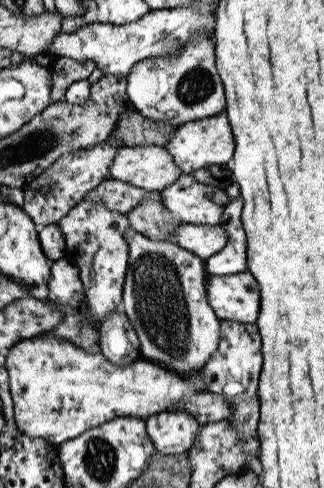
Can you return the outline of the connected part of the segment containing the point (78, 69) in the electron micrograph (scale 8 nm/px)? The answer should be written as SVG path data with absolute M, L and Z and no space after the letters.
M55 57L47 66L52 79L51 102L62 100L66 89L72 83L86 80L96 68L96 63L90 60L80 62L71 58Z

